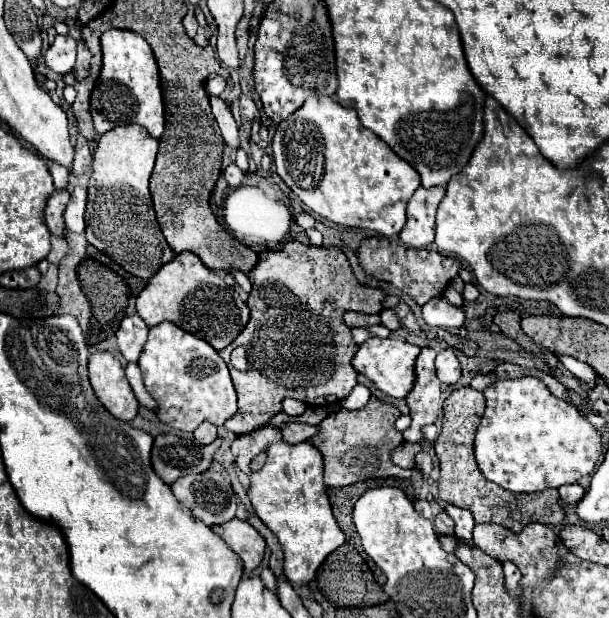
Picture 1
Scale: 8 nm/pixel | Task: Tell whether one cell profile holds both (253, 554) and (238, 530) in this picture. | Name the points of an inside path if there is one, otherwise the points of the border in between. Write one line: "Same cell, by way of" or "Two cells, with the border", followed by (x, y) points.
Same cell, by way of (246, 540)

